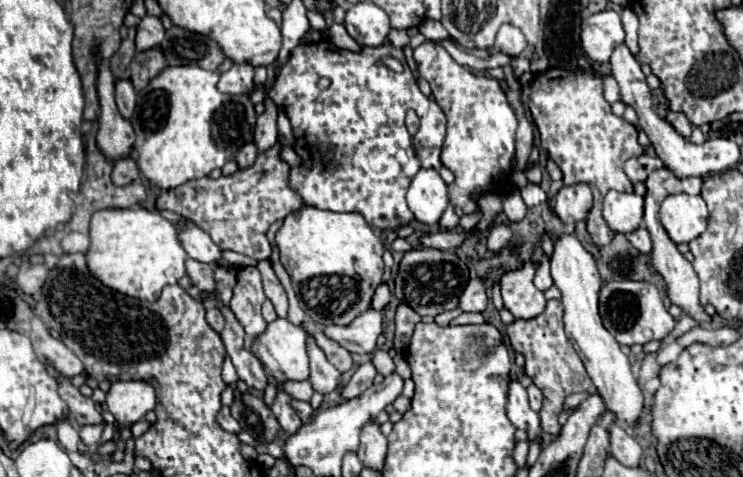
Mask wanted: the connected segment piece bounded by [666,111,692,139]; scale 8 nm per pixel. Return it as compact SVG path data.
M668 113L666 115L666 121L684 137L684 139L688 139L690 137L690 131L692 131L692 125L690 125L690 121L682 115L682 113Z

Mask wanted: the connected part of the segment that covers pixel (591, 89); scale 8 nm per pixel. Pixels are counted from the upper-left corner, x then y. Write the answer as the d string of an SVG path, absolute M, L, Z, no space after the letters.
M554 67L548 69L540 75L534 77L532 85L530 85L530 113L532 119L538 127L540 133L540 141L542 147L548 151L548 157L562 169L564 175L564 183L566 185L576 185L576 183L586 183L592 189L594 195L594 205L588 213L588 233L592 237L592 241L596 245L608 245L614 237L612 229L608 229L608 223L602 217L602 199L606 197L606 193L610 189L616 191L632 191L632 183L626 177L622 165L626 159L630 157L638 157L642 155L642 147L638 145L638 131L634 125L630 125L624 117L616 117L610 109L610 103L604 99L604 77L602 75L590 75L584 73L580 69L562 69L562 67Z

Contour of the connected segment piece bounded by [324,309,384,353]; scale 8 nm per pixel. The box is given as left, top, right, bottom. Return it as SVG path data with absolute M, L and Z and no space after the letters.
M368 309L350 325L346 327L330 325L324 331L330 339L346 347L350 353L372 353L376 349L376 339L382 333L382 323L384 323L384 313Z

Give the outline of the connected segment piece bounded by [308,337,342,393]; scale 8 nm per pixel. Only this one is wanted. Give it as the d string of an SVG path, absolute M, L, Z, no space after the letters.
M310 337L310 341L308 341L310 383L312 383L314 391L318 391L318 393L330 393L330 391L334 391L334 389L340 387L342 373L334 365L330 365L322 353L316 353L316 351L320 351L320 349L316 347L314 339Z

